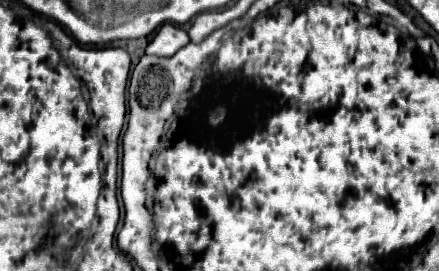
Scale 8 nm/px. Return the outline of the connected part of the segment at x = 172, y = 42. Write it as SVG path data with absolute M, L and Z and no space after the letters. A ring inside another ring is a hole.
M164 24L154 40L148 44L146 54L154 54L154 56L174 56L180 48L184 48L190 42L186 30L174 26L174 24Z

